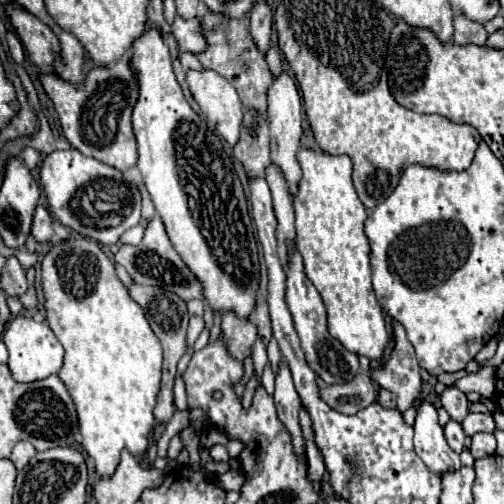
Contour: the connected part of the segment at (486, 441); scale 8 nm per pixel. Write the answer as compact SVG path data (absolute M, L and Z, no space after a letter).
M475 434L469 450L471 450L473 458L477 460L477 458L485 458L485 456L495 454L495 448L497 448L497 442L495 442L493 434Z

